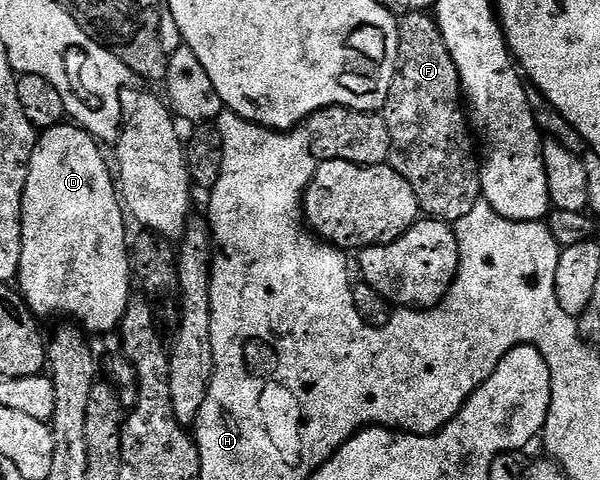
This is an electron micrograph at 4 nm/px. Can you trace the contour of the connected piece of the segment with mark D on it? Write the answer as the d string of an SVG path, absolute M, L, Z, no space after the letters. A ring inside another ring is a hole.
M60 125L46 128L36 138L33 157L29 161L29 177L25 181L25 193L23 194L23 204L21 205L21 265L17 276L17 290L23 296L23 302L28 309L37 317L43 315L68 315L68 320L81 325L82 330L87 333L91 331L111 331L114 332L123 319L123 314L127 312L127 305L133 298L131 283L133 284L133 272L131 269L131 257L129 254L129 235L127 239L127 223L125 218L125 207L121 202L120 192L117 190L117 179L107 168L107 163L103 160L100 144L95 136L83 130L78 125Z

